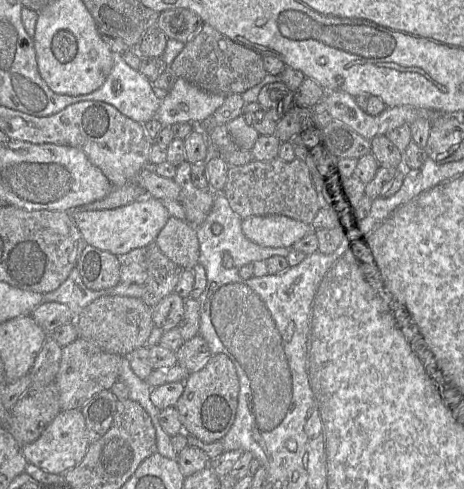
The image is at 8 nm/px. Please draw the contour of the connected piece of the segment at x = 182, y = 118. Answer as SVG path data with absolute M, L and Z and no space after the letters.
M177 78L172 90L161 100L154 118L164 127L192 123L202 129L202 123L221 107L225 97L208 93L183 78Z

